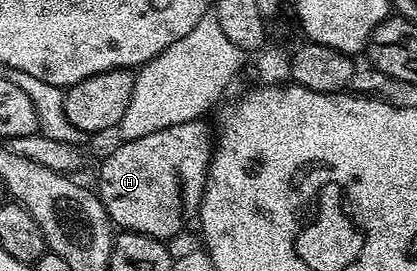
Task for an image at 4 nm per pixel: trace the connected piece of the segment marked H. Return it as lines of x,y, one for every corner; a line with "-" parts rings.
192,119
173,124
163,131
149,133
136,140
119,141
114,151
102,162
98,170
96,193
106,209
111,223
119,231
146,234
149,238
168,240
187,225
186,217
193,215
202,202
202,190
206,186
206,173
212,153
212,126
206,120

